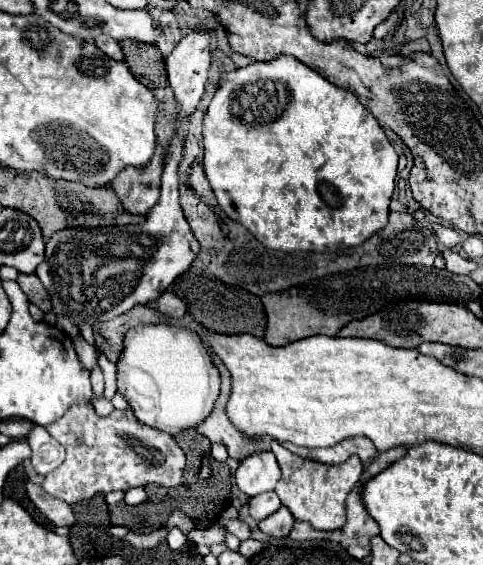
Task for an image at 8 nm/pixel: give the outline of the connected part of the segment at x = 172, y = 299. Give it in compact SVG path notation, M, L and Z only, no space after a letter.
M164 292L156 300L156 308L170 318L182 318L186 314L186 304L174 292Z

